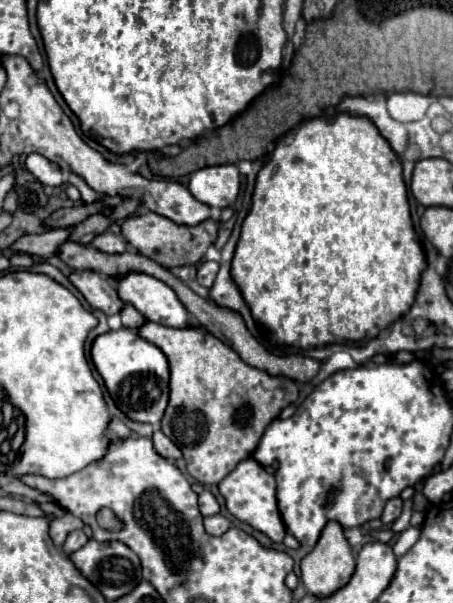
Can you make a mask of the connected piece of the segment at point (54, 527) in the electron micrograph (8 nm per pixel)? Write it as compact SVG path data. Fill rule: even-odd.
M64 513L62 517L52 517L50 519L50 537L52 537L54 545L60 549L66 535L70 531L76 531L76 529L82 529L82 527L84 527L84 523L78 517L74 517L70 513Z

